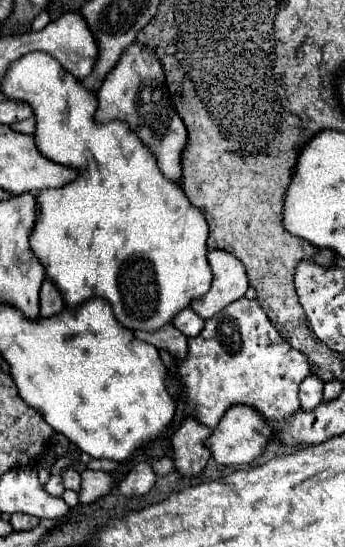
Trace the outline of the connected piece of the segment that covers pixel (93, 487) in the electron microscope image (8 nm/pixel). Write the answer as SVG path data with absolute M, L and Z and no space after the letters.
M85 470L81 474L81 492L79 492L79 502L89 504L105 494L111 492L115 486L115 478L111 472L101 472L101 470Z

